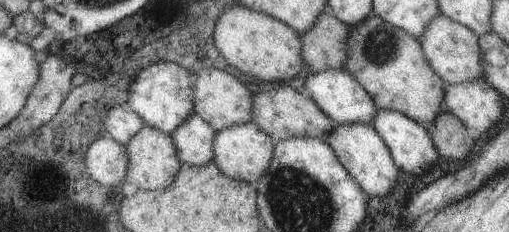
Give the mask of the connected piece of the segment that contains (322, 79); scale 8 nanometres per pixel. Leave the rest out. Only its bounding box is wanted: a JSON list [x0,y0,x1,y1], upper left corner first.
[304,69,377,126]

